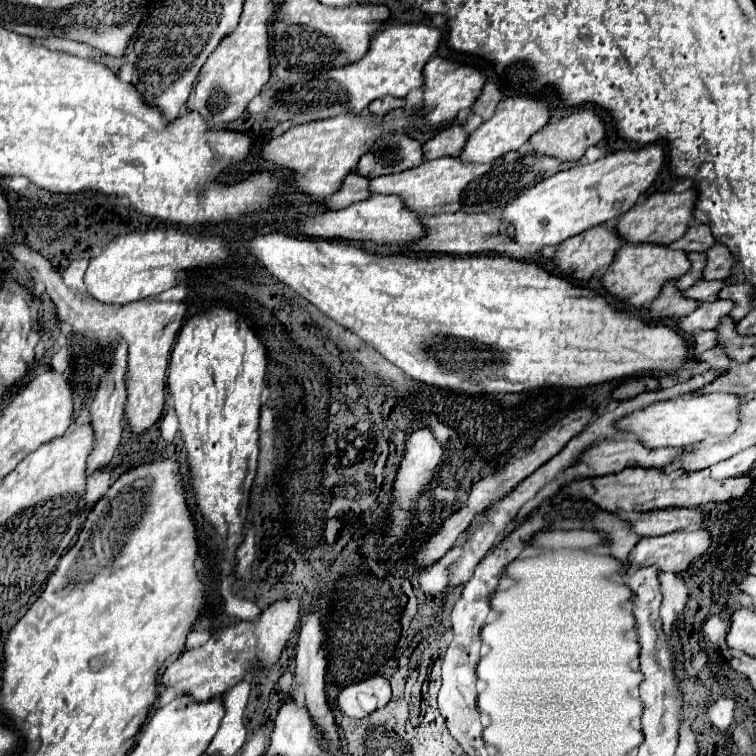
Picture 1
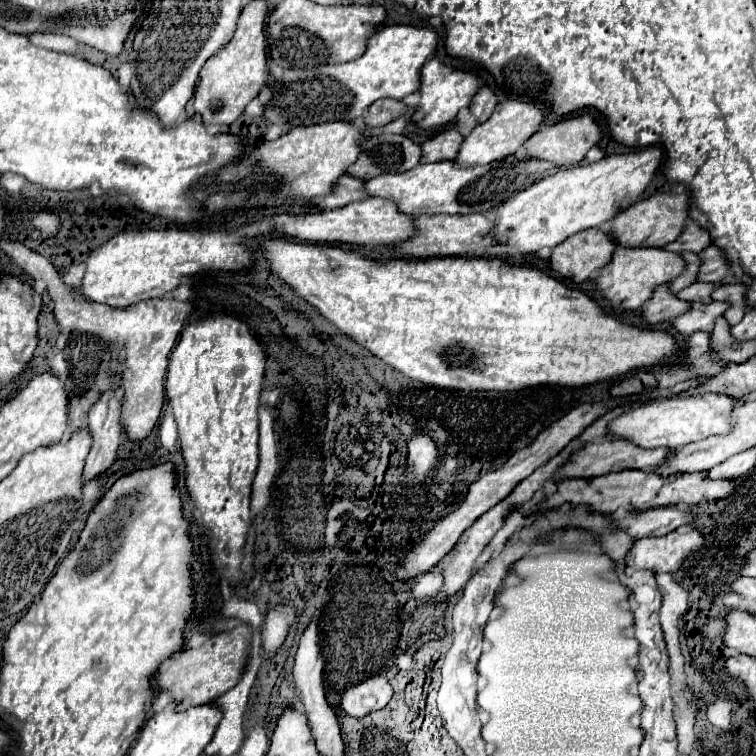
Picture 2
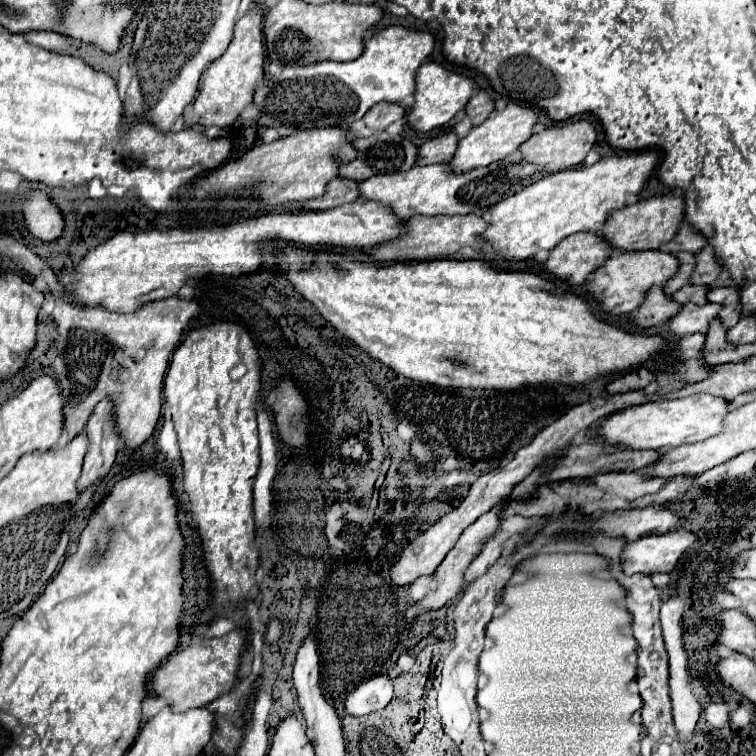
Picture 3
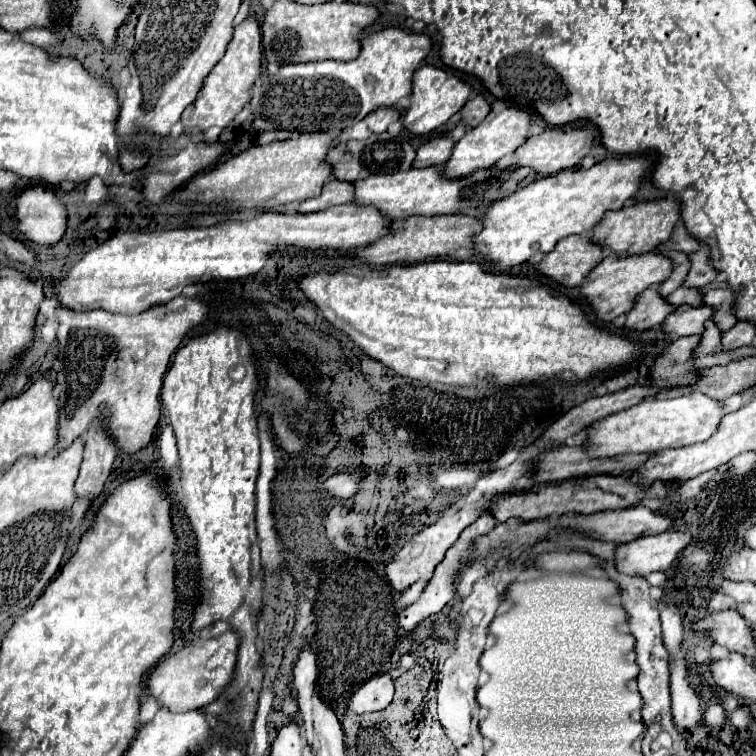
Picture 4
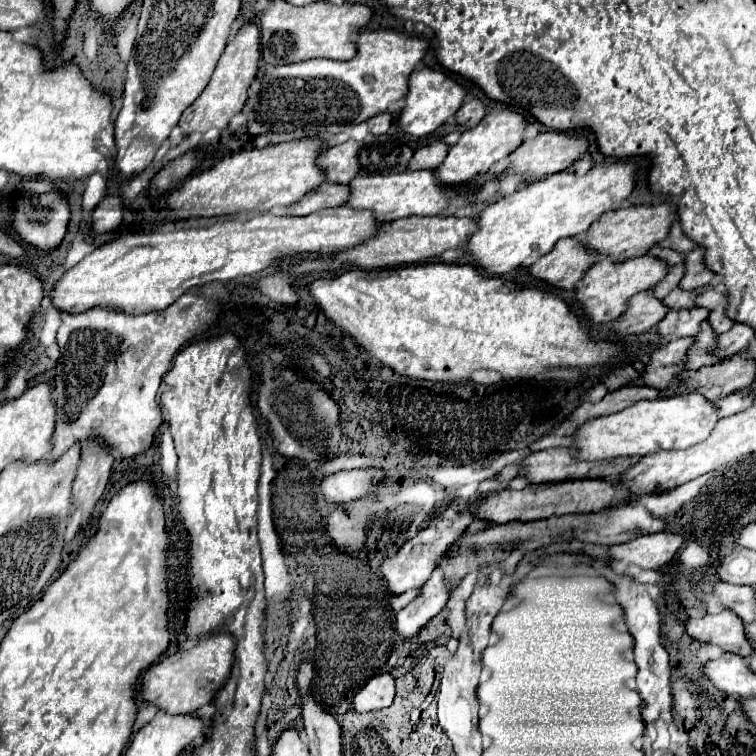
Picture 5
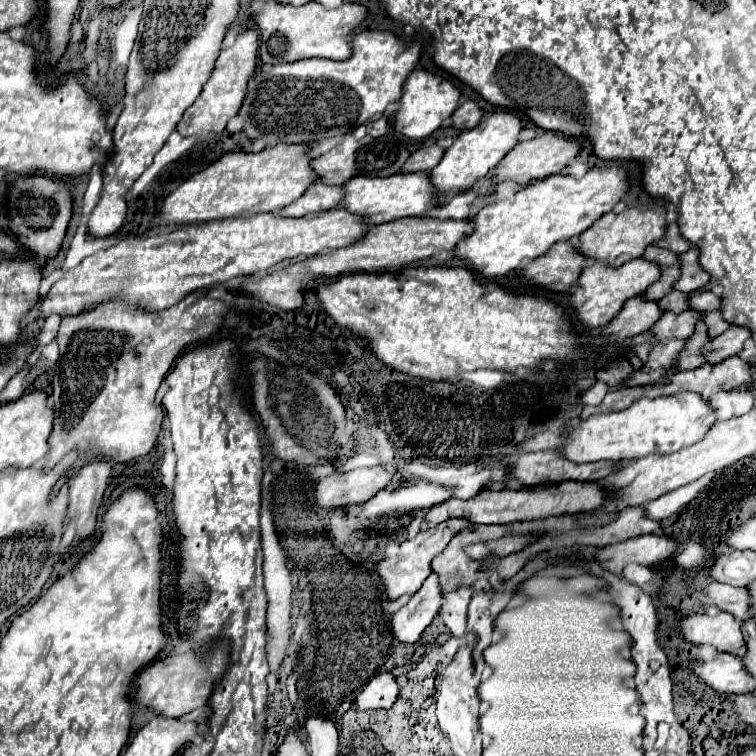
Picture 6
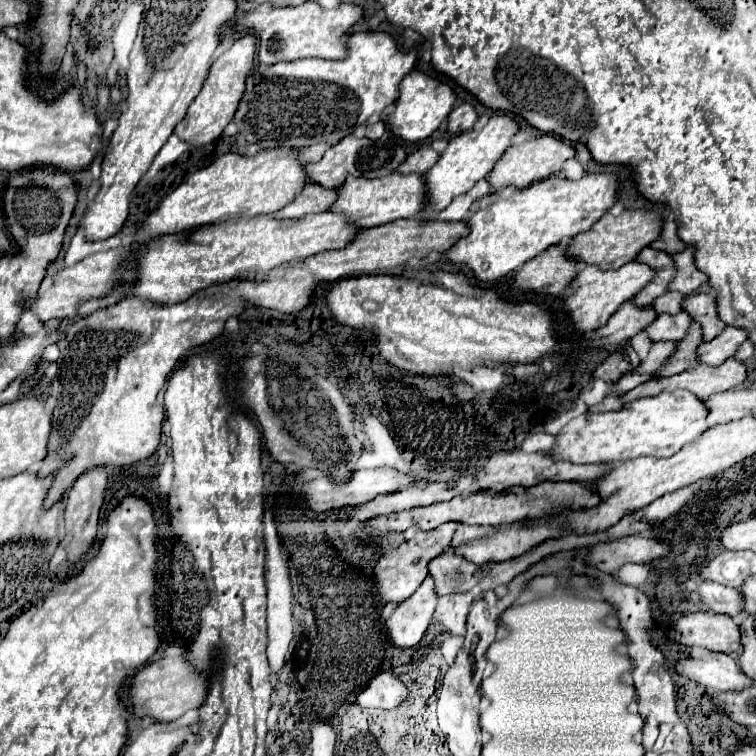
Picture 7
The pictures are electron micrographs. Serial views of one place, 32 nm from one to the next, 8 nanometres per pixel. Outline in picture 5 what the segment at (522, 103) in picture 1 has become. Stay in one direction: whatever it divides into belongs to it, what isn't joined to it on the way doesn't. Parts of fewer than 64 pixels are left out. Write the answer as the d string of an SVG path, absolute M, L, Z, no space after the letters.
M504 108L504 110L498 110L498 112L486 114L486 118L476 128L466 130L460 136L460 140L448 150L448 156L444 158L444 162L434 170L436 182L442 184L442 186L448 184L448 188L454 188L456 184L458 186L468 184L476 176L486 174L492 164L506 158L512 150L516 150L522 144L522 132L524 130L526 130L526 118L518 112Z

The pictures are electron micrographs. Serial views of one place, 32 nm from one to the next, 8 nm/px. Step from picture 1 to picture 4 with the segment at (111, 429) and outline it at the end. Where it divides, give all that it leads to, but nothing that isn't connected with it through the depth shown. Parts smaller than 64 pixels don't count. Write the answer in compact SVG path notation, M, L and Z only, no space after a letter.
M92 424L86 440L84 440L84 456L80 464L80 474L74 484L76 498L84 498L88 506L102 494L104 482L112 472L112 464L116 458L116 444L108 438L108 434Z

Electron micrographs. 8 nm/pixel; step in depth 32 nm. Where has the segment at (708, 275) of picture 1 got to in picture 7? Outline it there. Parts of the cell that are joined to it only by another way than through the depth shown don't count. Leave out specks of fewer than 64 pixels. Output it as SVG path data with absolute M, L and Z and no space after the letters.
M684 248L682 252L672 254L674 266L676 266L676 276L670 280L668 290L670 292L680 292L680 294L692 294L702 282L706 282L708 278L704 278L704 274L696 268L696 264L692 264L692 248Z

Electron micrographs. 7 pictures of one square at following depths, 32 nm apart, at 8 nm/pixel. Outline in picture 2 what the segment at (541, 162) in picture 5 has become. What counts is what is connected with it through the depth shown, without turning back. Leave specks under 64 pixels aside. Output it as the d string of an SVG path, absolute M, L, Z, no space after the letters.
M580 114L580 116L572 116L572 118L566 118L562 122L554 122L550 126L546 126L544 130L536 132L526 144L524 144L524 150L526 150L526 158L532 158L532 160L546 160L546 162L552 162L554 166L572 166L572 164L578 164L584 160L586 152L600 140L600 128L598 124L588 116L588 114Z

